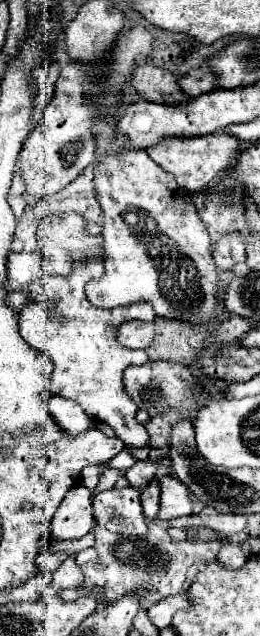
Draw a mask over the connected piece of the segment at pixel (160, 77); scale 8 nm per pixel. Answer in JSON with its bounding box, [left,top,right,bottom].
[129,65,187,105]

